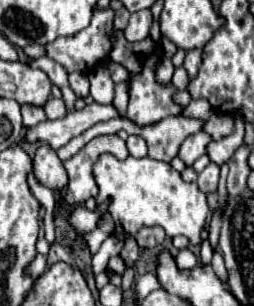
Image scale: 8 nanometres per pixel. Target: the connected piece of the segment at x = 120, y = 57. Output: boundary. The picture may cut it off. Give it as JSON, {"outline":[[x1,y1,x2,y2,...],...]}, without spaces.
{"outline":[[116,29,110,31,110,41,112,41,110,59,128,69,128,79,126,79,126,83,128,83,128,119,134,121,138,127,148,127,148,125,154,125,166,117,180,115,184,111,184,107,174,103,174,99,172,99,176,93,176,87,172,83,160,85,156,79,156,69,160,63,158,43,152,41,150,35,144,41,130,43,124,39,124,33,116,31]]}

